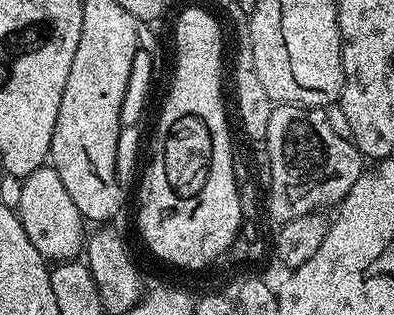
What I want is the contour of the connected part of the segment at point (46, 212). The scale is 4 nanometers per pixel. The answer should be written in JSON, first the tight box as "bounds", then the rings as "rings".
{"bounds":[17,166,85,262],"rings":[[[50,166],[37,170],[25,181],[22,181],[21,202],[17,215],[23,223],[25,234],[29,234],[29,242],[37,246],[43,259],[48,262],[66,262],[74,260],[85,248],[85,221],[77,210],[73,198],[69,198],[69,190],[65,190],[65,182],[61,182],[61,174]]]}

